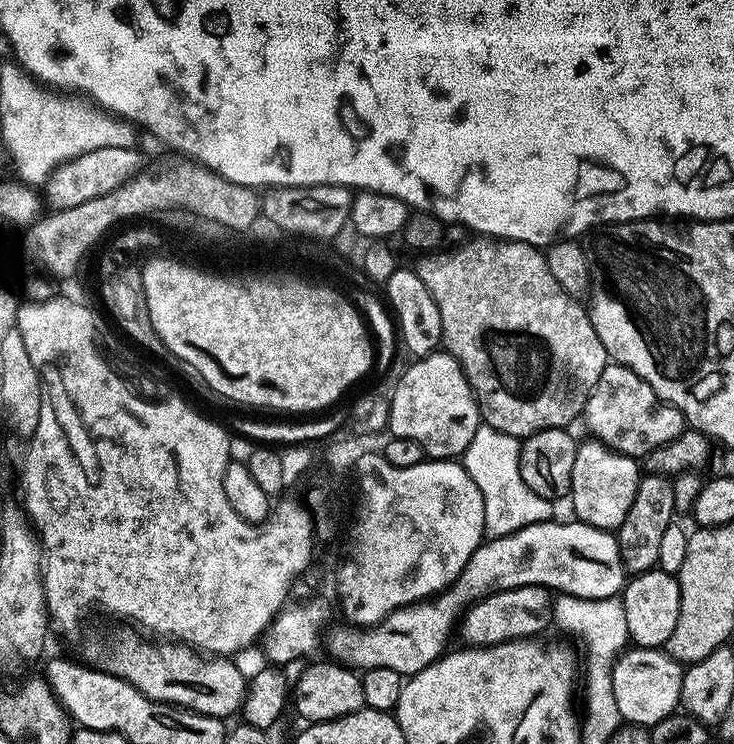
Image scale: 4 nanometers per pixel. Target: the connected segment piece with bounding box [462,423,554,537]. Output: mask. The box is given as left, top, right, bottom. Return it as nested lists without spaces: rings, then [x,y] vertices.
[[[481,423],[480,429],[470,438],[462,457],[464,468],[482,490],[484,503],[484,530],[489,537],[505,536],[531,524],[553,519],[553,501],[542,498],[522,482],[520,473],[521,441],[510,434],[502,434],[489,424]]]

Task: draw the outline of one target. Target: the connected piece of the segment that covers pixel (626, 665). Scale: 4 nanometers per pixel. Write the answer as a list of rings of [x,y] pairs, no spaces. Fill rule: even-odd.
[[[629,647],[616,660],[612,671],[614,682],[614,698],[618,702],[618,714],[621,721],[632,726],[651,726],[662,722],[666,717],[673,715],[680,708],[680,695],[682,694],[682,678],[685,665],[668,655],[667,651],[659,648]]]

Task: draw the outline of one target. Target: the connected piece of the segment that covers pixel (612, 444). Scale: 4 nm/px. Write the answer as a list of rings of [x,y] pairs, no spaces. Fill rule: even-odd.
[[[609,362],[602,370],[602,378],[598,378],[590,398],[586,402],[582,413],[582,420],[588,423],[588,428],[593,437],[605,444],[607,448],[613,448],[624,456],[643,458],[649,456],[656,448],[663,448],[664,445],[678,438],[685,432],[686,425],[684,416],[672,404],[660,399],[660,395],[649,386],[634,370],[615,362]]]

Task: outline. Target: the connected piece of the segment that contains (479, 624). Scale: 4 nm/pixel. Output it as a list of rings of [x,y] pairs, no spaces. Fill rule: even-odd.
[[[527,584],[521,588],[511,588],[501,592],[491,592],[482,600],[477,600],[464,613],[458,624],[458,632],[464,635],[463,643],[468,646],[504,644],[507,640],[536,638],[552,619],[554,596],[549,589],[538,584]]]

